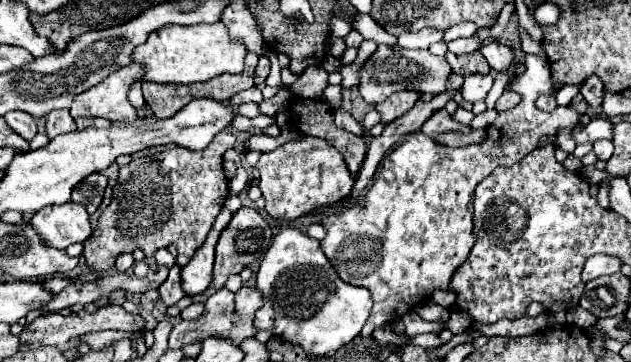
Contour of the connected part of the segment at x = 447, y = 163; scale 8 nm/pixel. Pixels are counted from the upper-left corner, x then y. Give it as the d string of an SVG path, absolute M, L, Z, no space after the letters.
M525 53L525 75L511 79L511 87L521 93L523 99L517 107L499 113L497 121L503 121L503 125L491 125L485 143L453 149L423 133L413 133L381 161L375 181L357 205L321 221L327 231L321 249L337 275L349 285L371 291L373 309L361 335L367 337L375 327L389 325L421 307L435 289L449 289L455 269L469 257L475 245L475 187L489 177L495 167L515 165L531 153L543 137L557 135L563 127L571 127L577 144L613 139L613 127L607 119L592 119L585 129L575 131L577 111L573 107L557 107L553 113L535 107L535 99L541 93L551 93L551 71L545 57Z

